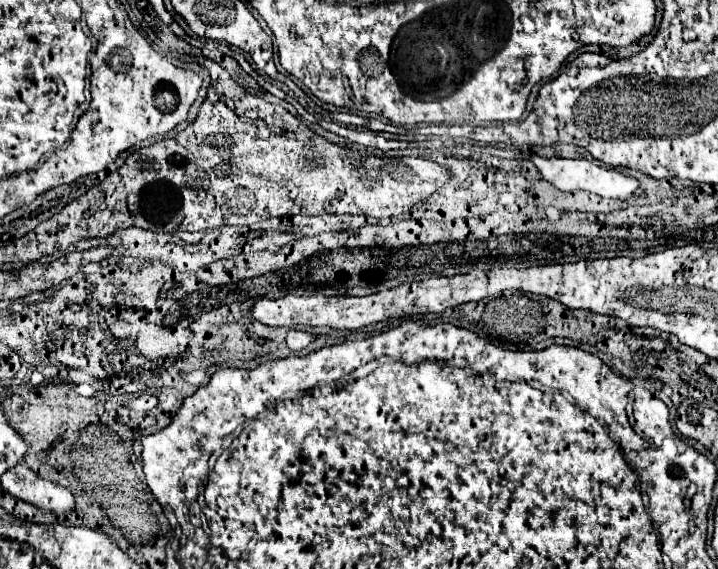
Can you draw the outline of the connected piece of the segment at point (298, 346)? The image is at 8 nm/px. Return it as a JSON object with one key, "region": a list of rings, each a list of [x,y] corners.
{"region":[[[289,330],[287,334],[287,346],[291,348],[291,352],[301,352],[303,348],[307,348],[311,342],[315,340],[315,334],[311,332],[303,332],[303,330]]]}

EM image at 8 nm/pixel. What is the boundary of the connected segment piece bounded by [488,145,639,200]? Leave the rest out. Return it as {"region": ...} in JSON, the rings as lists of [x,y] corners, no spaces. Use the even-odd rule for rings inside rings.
{"region":[[[488,146],[488,153],[503,159],[518,159],[525,158],[531,160],[539,174],[551,182],[555,188],[559,190],[587,190],[587,192],[593,192],[593,194],[599,194],[603,198],[621,198],[621,200],[629,200],[633,196],[633,192],[639,188],[639,182],[631,176],[625,176],[613,168],[603,168],[603,166],[597,166],[589,160],[567,160],[567,158],[541,158],[541,156],[535,156],[531,153],[524,156],[523,154],[518,154],[518,151],[508,150],[508,149],[499,149],[495,146]]]}

